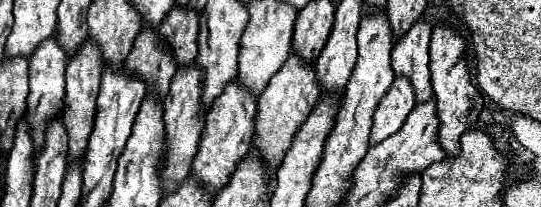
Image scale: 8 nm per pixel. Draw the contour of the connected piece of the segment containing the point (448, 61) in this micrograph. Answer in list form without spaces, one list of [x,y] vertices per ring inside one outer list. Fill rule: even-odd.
[[[436,27],[430,41],[430,83],[436,97],[436,117],[440,121],[438,127],[438,141],[442,149],[446,151],[448,159],[458,157],[460,153],[460,135],[474,127],[482,107],[484,99],[480,91],[470,83],[468,65],[464,59],[464,41],[458,31],[452,27]]]

